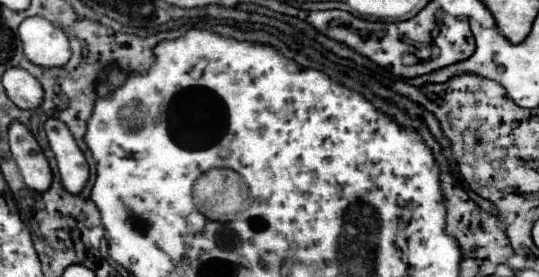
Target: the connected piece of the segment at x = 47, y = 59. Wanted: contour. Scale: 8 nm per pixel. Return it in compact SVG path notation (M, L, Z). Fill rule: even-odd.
M26 18L18 28L26 58L42 68L60 68L68 64L72 52L66 34L48 20Z

